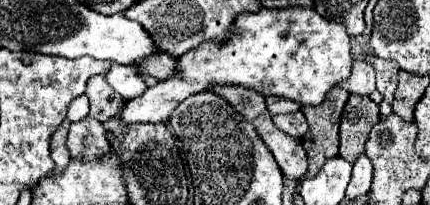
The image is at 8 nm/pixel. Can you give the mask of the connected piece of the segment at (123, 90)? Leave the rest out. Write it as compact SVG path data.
M113 65L107 73L107 81L127 101L143 95L147 89L147 83L131 65Z

